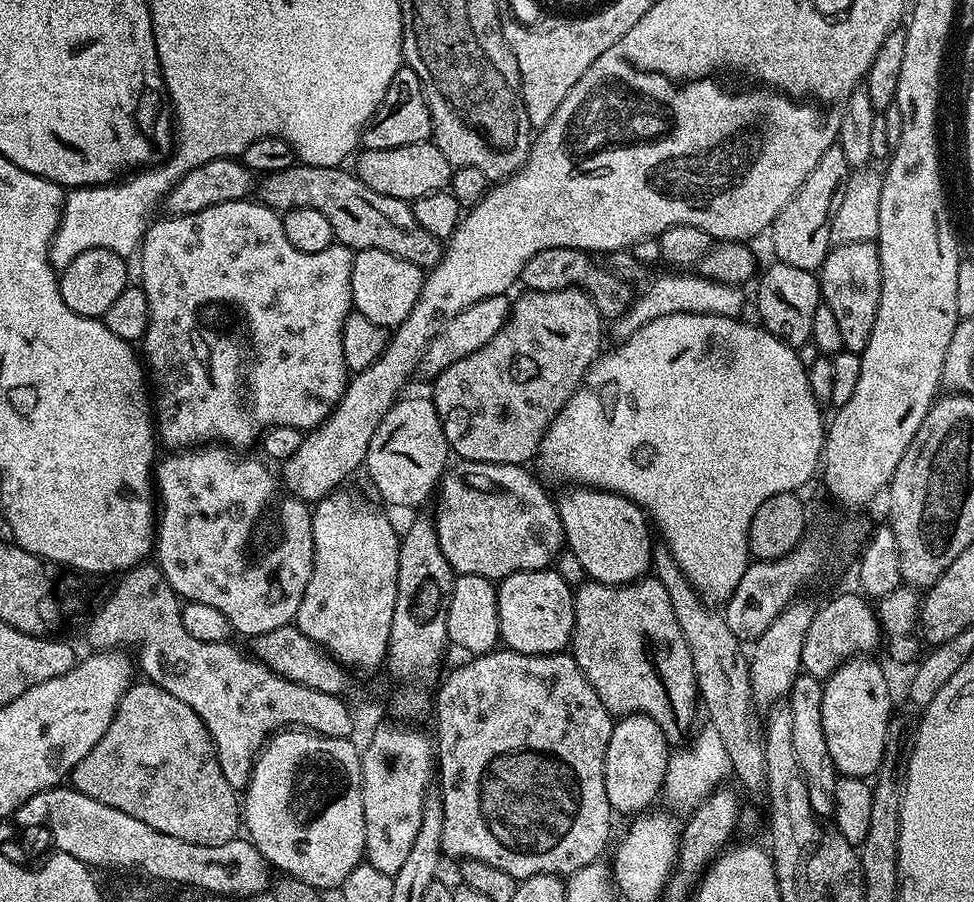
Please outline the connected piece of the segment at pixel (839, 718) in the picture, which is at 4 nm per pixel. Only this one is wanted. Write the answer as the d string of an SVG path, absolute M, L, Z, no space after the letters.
M872 658L847 660L823 681L822 730L826 734L826 750L840 776L875 777L884 761L884 747L890 731L888 719L892 716L892 692L888 689L888 680L884 677L883 670L868 659Z

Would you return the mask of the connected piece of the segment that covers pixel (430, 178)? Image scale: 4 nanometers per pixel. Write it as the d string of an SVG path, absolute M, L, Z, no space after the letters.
M434 142L394 146L386 150L369 148L361 151L355 160L355 175L359 176L366 186L370 186L370 190L378 190L378 194L409 202L415 202L431 192L447 189L451 185L454 171L446 154L442 154L442 150L438 150Z

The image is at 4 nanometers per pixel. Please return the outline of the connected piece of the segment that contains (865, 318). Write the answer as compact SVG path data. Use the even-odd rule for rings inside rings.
M873 241L851 242L829 251L818 269L822 302L834 313L842 333L843 351L864 352L874 330L880 301L880 250Z

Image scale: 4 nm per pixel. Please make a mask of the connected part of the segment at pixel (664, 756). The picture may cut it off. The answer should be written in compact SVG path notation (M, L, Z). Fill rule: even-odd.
M633 712L630 716L619 717L613 723L604 763L606 798L613 813L640 814L655 805L652 803L655 802L656 795L661 795L664 786L669 755L670 741L665 738L654 718Z

